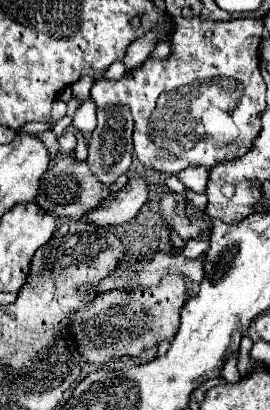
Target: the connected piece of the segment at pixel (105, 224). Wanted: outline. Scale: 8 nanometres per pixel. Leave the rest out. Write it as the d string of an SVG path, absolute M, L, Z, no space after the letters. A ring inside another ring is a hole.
M133 178L121 192L117 192L115 198L87 212L85 220L89 224L97 224L97 228L111 228L125 224L147 202L147 194L149 194L147 182L143 178Z

